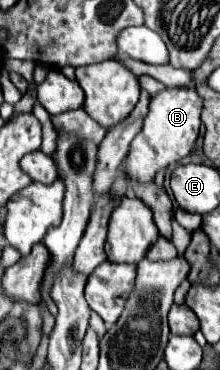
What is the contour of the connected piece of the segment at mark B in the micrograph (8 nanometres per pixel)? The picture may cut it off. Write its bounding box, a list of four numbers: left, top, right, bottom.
[125,88,203,182]

